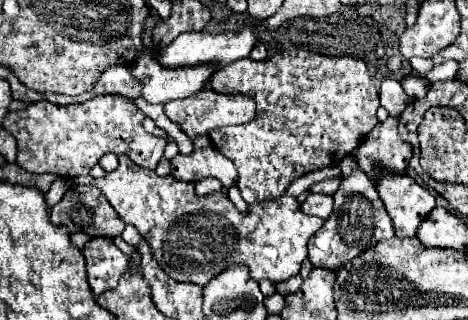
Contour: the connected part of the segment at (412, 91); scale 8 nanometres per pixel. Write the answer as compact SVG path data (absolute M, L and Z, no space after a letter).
M408 77L408 79L402 81L402 87L404 87L404 91L406 91L406 95L410 99L420 99L420 97L424 97L428 93L430 83L420 79L420 77Z

